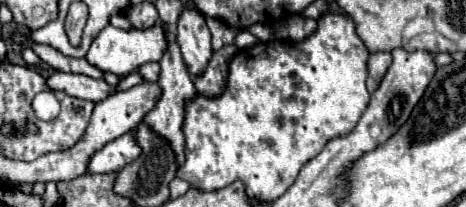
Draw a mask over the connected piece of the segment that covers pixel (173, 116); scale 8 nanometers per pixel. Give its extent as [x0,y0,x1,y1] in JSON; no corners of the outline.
[144,27,196,165]

